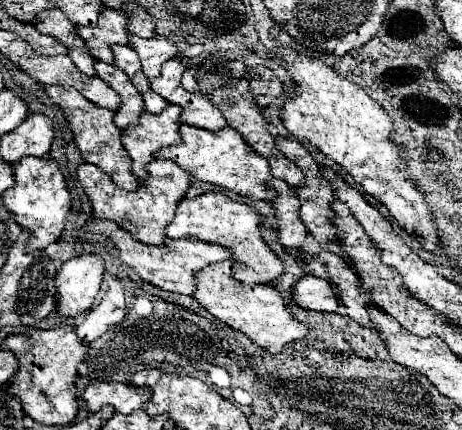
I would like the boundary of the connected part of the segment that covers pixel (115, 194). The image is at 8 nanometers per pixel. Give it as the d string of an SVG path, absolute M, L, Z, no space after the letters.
M153 160L149 166L145 166L149 178L141 182L141 186L135 192L127 192L119 186L115 186L107 174L103 174L93 164L81 164L77 166L77 178L85 194L91 202L91 216L101 220L113 220L117 226L127 230L133 238L145 244L163 244L165 242L165 226L175 214L177 202L185 198L185 192L189 190L191 176L175 166L173 162L165 160Z

